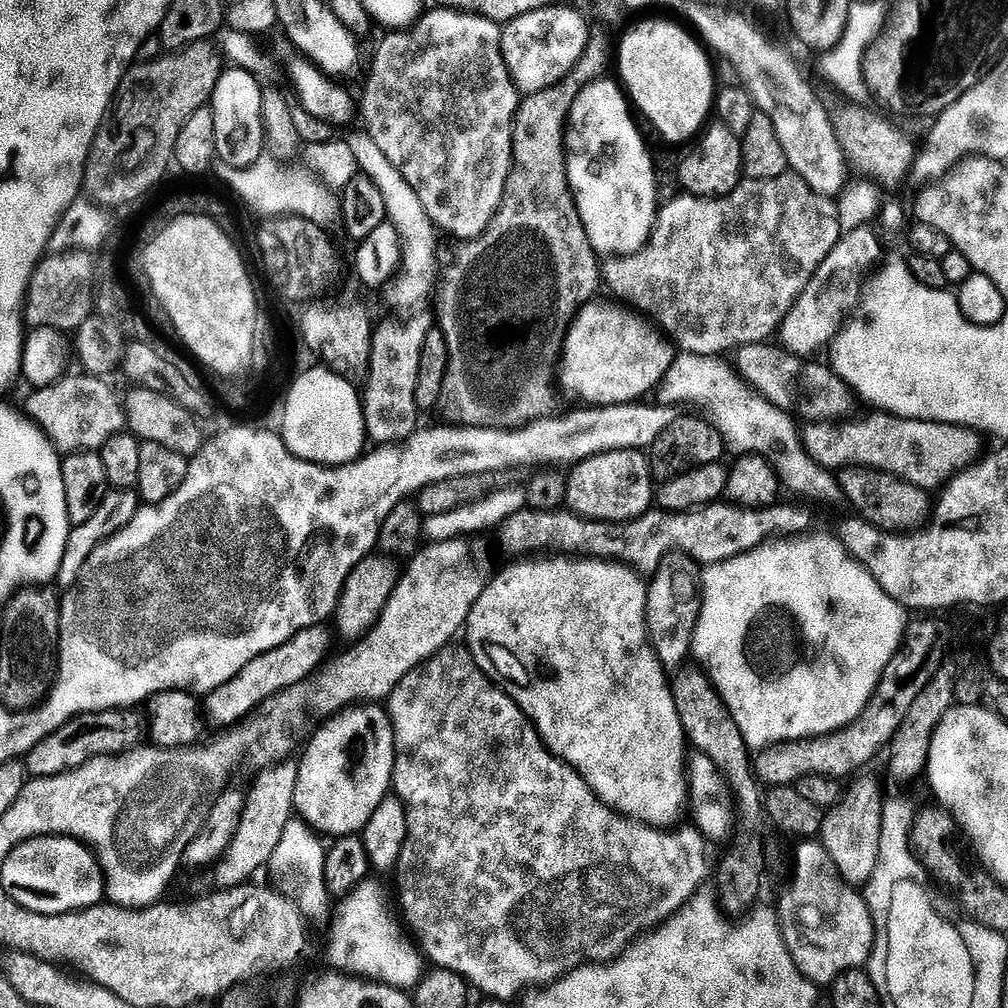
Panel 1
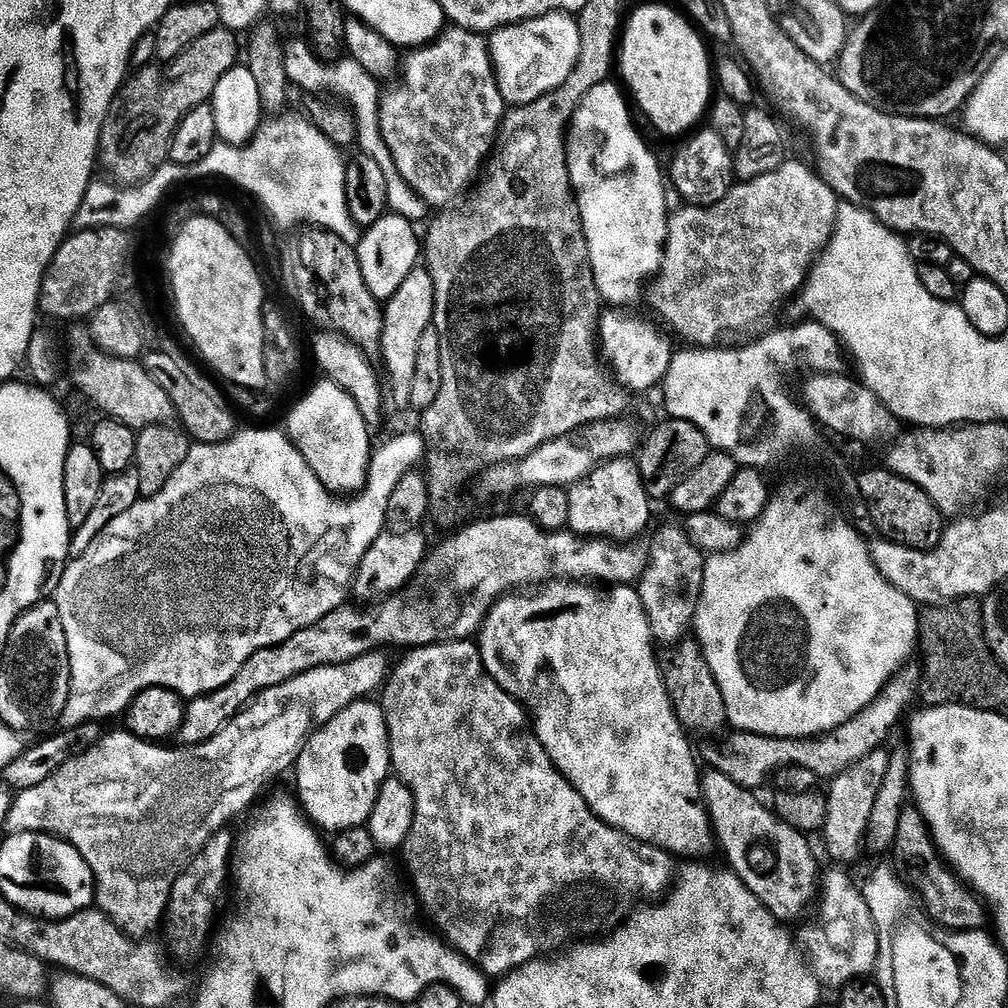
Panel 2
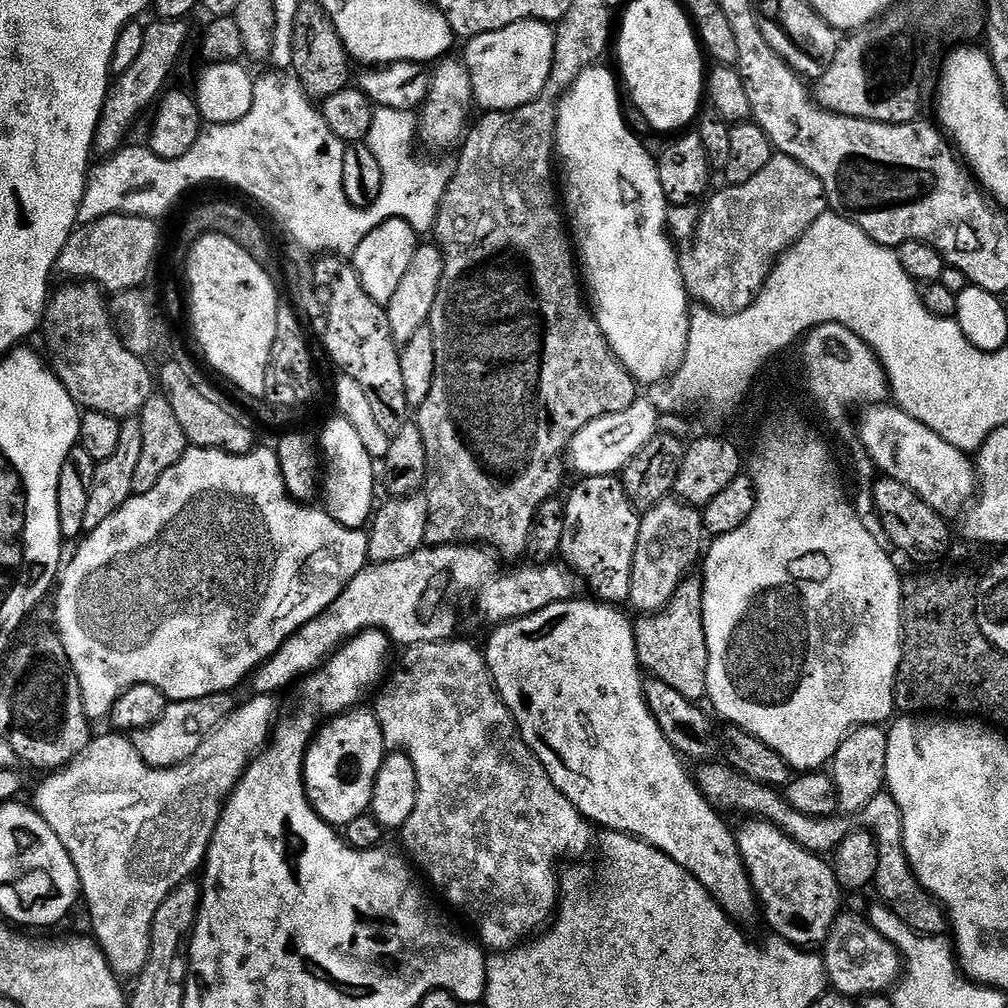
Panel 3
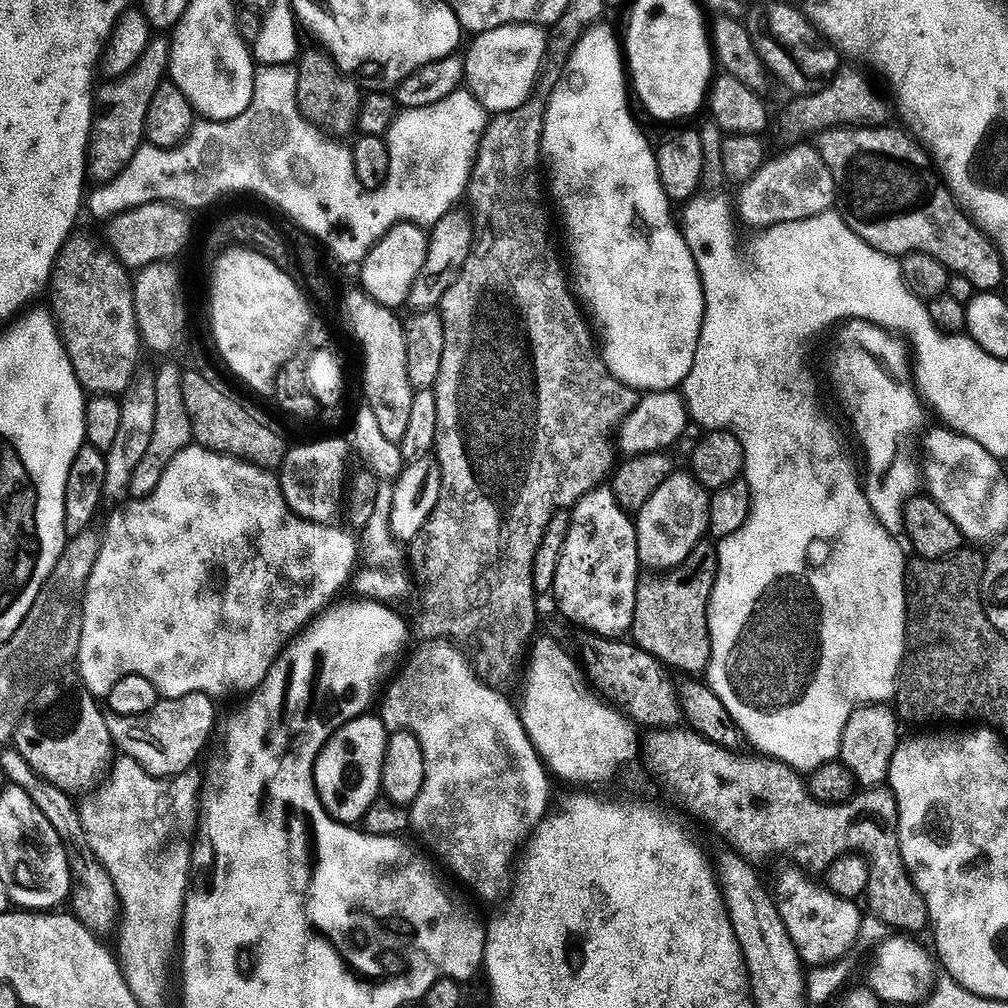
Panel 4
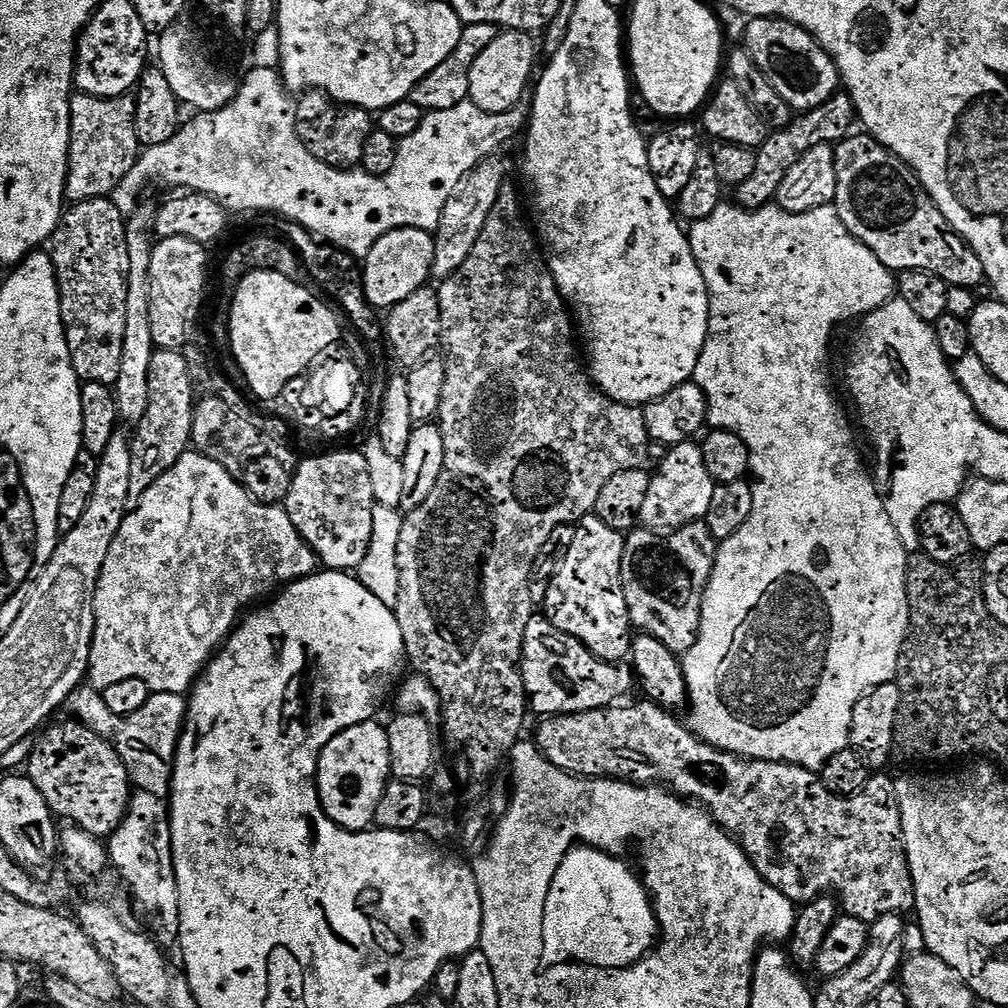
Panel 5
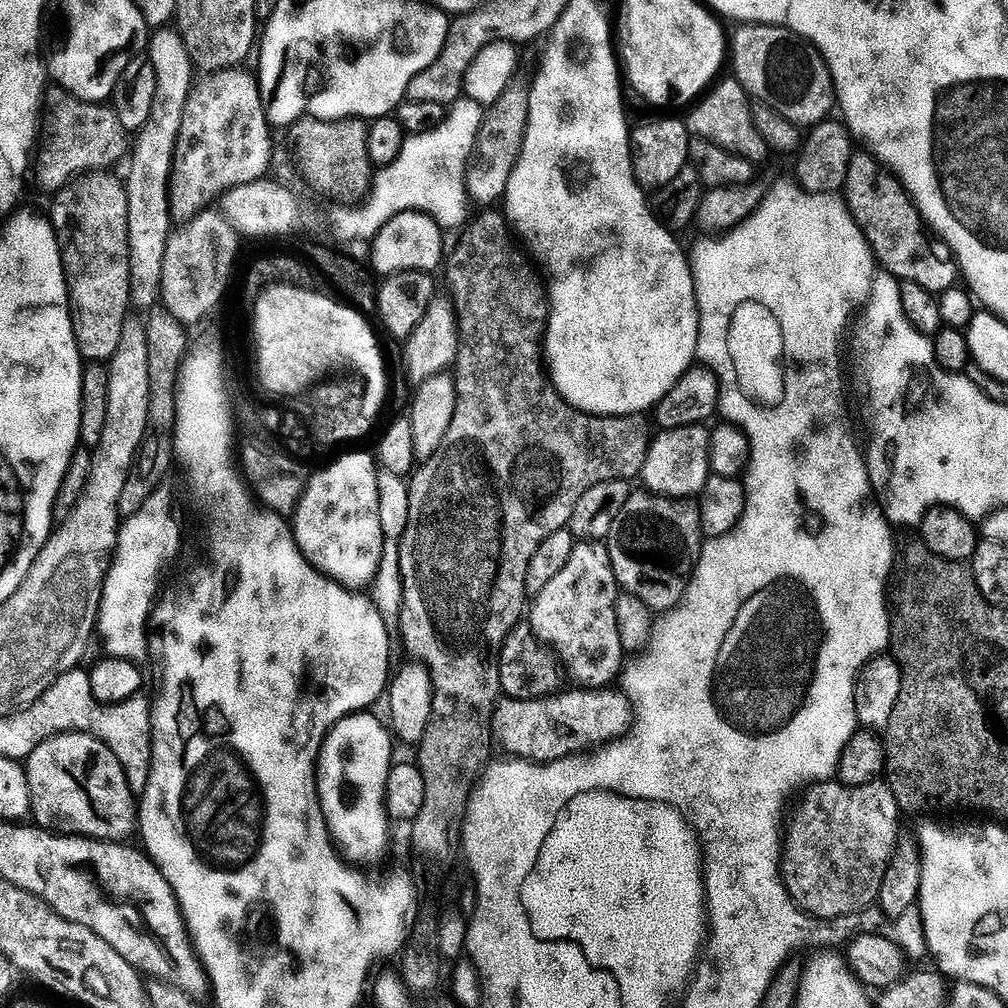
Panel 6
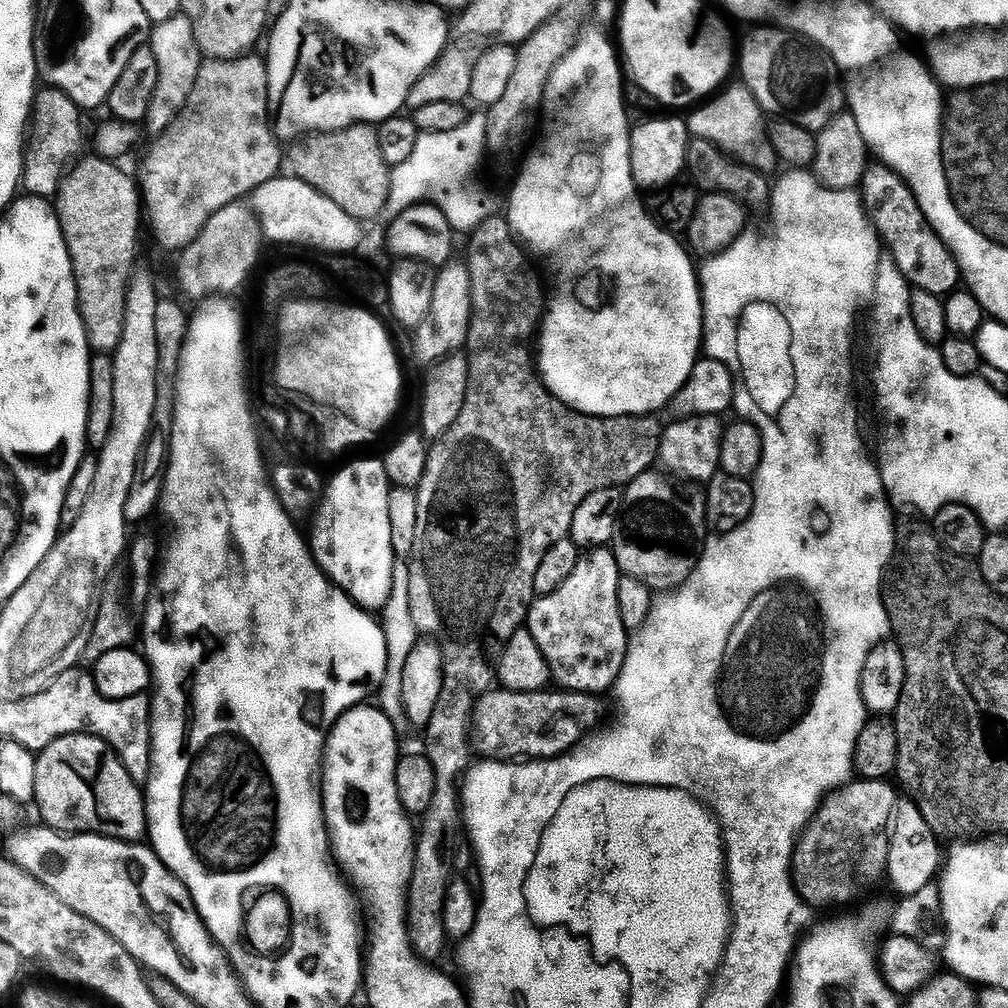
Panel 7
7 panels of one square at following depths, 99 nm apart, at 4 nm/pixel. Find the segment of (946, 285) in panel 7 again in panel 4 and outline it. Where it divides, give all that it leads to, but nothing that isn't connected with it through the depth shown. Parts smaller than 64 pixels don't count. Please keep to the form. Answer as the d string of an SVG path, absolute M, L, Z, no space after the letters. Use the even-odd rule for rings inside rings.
M892 127L823 133L824 161L836 183L835 211L875 252L893 258L920 252L938 261L953 277L969 280L976 290L996 292L1004 280L1005 261L951 195L936 192L938 180L921 147L905 131Z

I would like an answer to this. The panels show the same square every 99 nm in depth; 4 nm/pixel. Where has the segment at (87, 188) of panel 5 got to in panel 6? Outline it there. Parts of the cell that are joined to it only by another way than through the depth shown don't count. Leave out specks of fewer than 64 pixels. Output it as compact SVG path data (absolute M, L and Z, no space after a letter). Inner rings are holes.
M65 95L63 99L56 108L56 129L52 132L44 165L40 168L40 180L52 194L68 187L79 177L112 170L130 152L130 133L122 126L117 109L104 104L88 104L70 95Z

